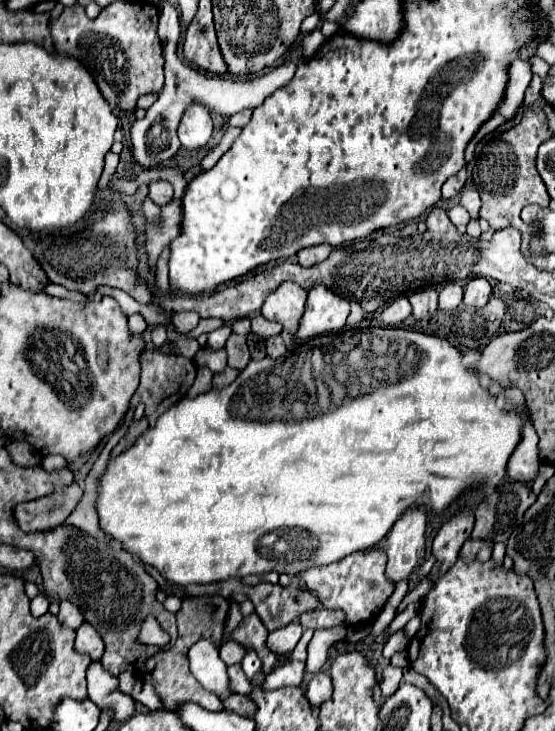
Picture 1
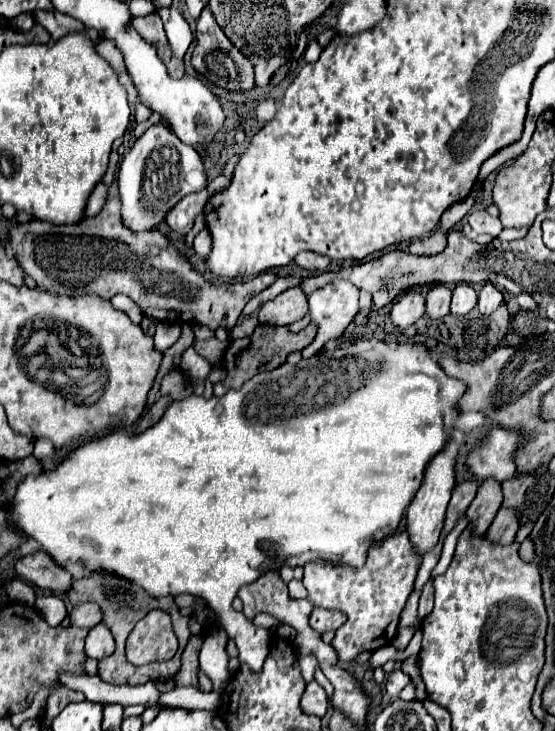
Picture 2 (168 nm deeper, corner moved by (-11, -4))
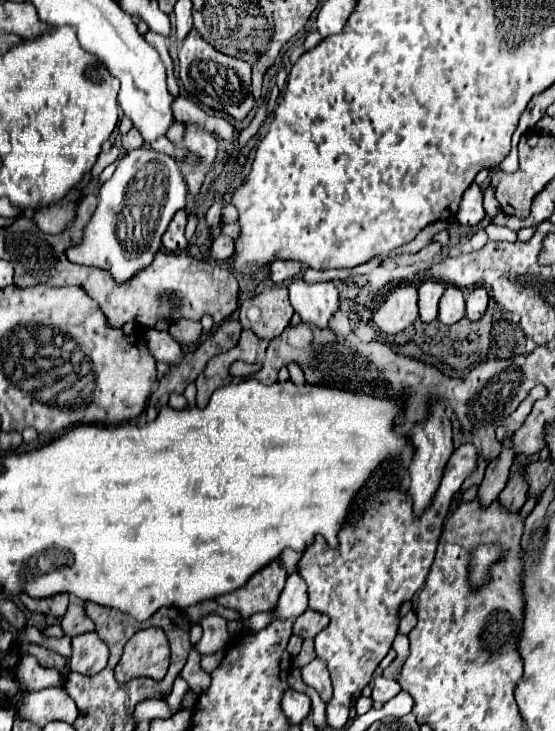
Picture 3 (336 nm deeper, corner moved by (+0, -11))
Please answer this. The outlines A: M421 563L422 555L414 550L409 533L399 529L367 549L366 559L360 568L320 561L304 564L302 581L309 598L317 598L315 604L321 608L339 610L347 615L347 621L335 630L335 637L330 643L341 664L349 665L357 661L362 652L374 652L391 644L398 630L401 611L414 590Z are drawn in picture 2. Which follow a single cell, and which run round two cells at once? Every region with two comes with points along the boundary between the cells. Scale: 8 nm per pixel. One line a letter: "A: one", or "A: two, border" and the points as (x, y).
A: one

